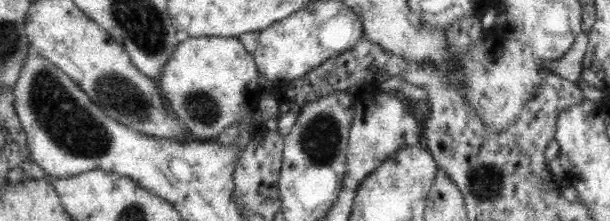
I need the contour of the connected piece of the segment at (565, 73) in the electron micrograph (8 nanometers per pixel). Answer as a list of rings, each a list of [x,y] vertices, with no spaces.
[[[582,31],[574,38],[572,47],[563,55],[561,59],[545,59],[544,65],[551,72],[558,74],[560,78],[576,83],[581,78],[583,70],[583,57],[587,50],[589,33]]]

